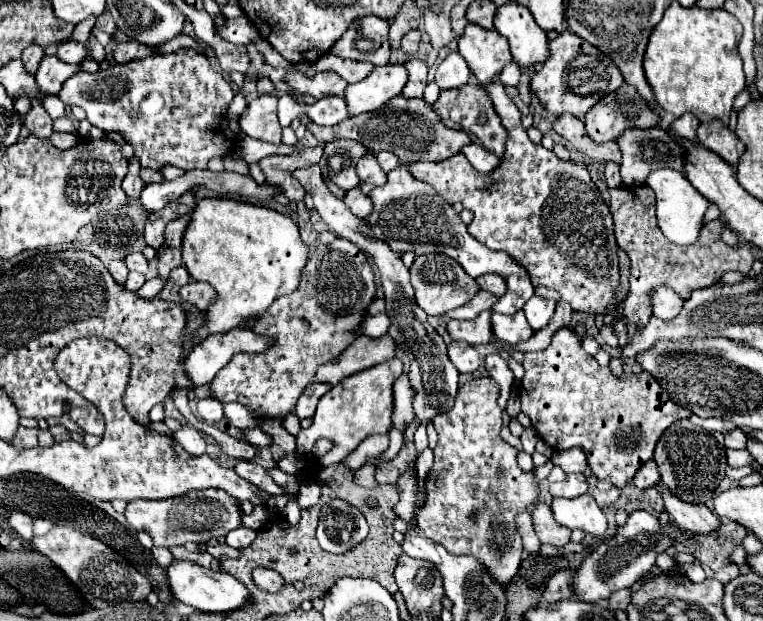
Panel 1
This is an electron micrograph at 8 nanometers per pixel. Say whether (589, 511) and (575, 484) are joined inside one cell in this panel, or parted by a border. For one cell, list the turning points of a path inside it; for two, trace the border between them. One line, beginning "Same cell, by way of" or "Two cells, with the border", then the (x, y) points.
Two cells, with the border (553, 498), (575, 499), (580, 495), (585, 495), (587, 492)

